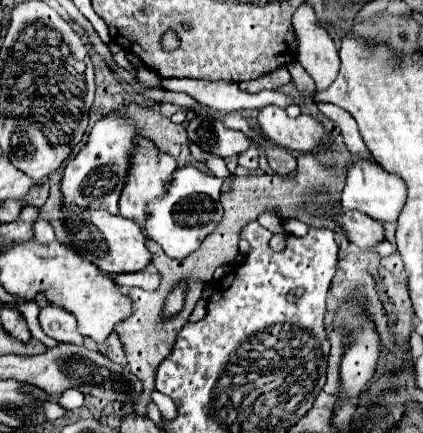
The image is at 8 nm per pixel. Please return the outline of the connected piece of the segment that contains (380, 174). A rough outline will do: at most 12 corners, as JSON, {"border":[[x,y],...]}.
{"border":[[357,159],[339,199],[361,211],[395,223],[407,189],[401,177]]}

